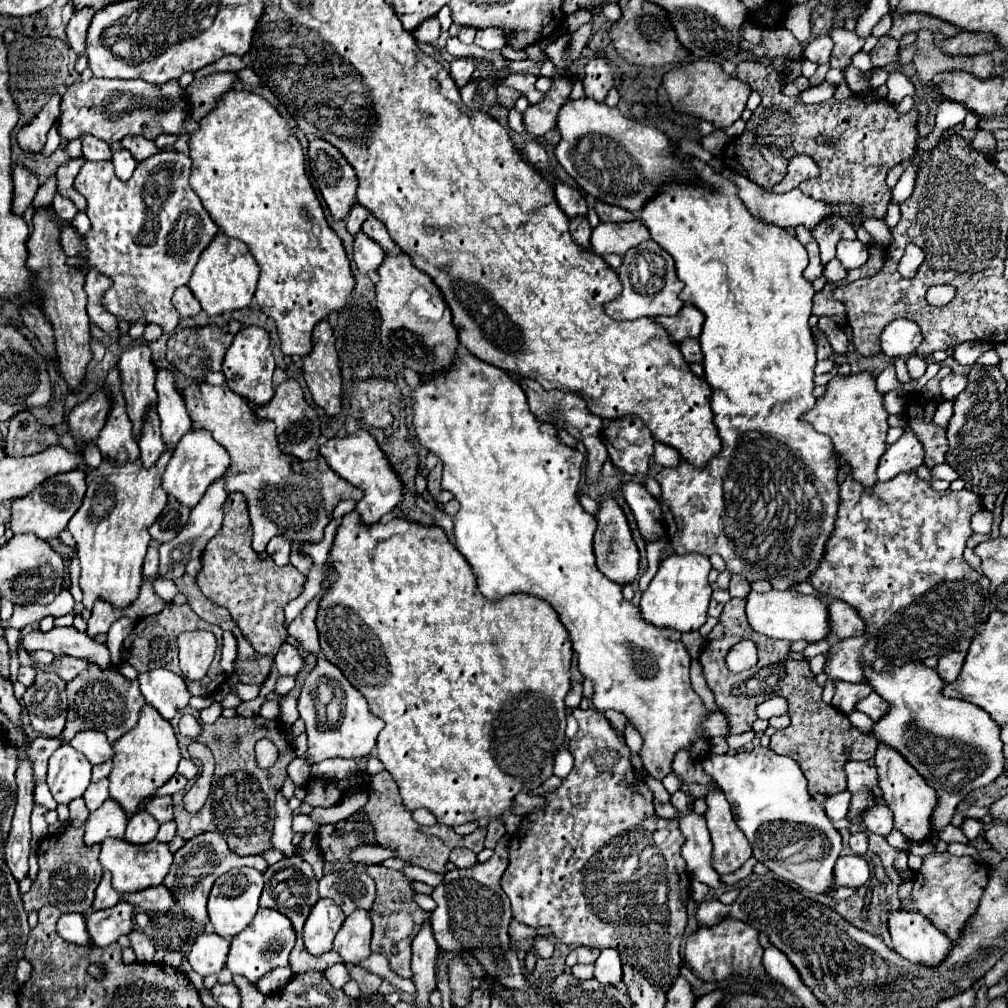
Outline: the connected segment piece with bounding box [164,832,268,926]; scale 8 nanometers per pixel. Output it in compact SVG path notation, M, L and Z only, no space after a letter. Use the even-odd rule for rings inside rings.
M206 832L202 836L194 836L192 840L188 840L176 854L174 854L174 864L164 880L164 884L170 888L170 892L174 894L176 902L184 908L184 912L194 918L200 924L208 924L208 914L206 914L206 902L208 902L208 894L212 890L212 884L218 876L222 876L224 872L228 872L230 868L249 866L254 867L260 872L268 868L267 862L261 855L250 855L245 857L236 856L234 852L230 852L226 840L222 840L222 836L218 836L218 832Z

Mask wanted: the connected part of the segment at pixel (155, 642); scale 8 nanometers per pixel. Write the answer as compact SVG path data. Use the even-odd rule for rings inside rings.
M168 606L164 612L150 616L150 618L142 618L142 620L136 622L134 630L122 642L122 660L126 660L138 672L148 672L148 670L154 670L154 668L166 668L174 674L182 674L180 668L178 668L176 638L186 630L210 630L216 636L216 642L220 646L222 630L218 626L212 626L212 624L206 624L204 620L200 620L190 606Z

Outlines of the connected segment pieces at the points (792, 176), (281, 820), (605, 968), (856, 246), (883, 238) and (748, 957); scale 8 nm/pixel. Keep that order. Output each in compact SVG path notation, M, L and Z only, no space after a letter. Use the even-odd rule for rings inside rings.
M794 156L790 158L790 166L788 166L788 174L786 178L774 188L774 192L788 192L788 190L794 190L800 182L808 180L808 178L814 178L818 176L818 166L816 162L810 158L810 156Z
M282 790L276 792L276 822L272 844L276 850L282 850L286 856L292 856L296 848L292 846L292 810L288 808L288 800L282 796Z
M614 948L602 950L600 958L594 964L594 978L600 984L618 984L618 982L622 982L622 964L620 964L618 950L614 950Z
M840 240L836 246L836 258L844 264L844 268L860 268L868 260L868 248L858 240Z
M868 218L868 220L864 222L864 228L872 234L872 238L874 238L874 242L876 242L878 246L890 246L892 236L890 236L890 228L886 226L884 220Z
M724 918L720 924L710 928L698 928L688 936L684 948L684 964L702 980L702 982L722 982L728 976L752 976L764 984L770 982L770 976L762 966L762 946L758 944L758 932L744 924L742 920Z

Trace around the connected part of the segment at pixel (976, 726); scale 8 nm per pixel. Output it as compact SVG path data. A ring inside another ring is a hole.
M922 662L886 668L886 672L866 668L866 682L890 704L890 710L874 722L872 734L878 742L898 750L938 792L940 800L932 824L940 832L950 824L958 802L968 792L994 782L1004 772L1000 726L982 708L946 698L942 694L946 682L940 680L936 668L928 668Z

